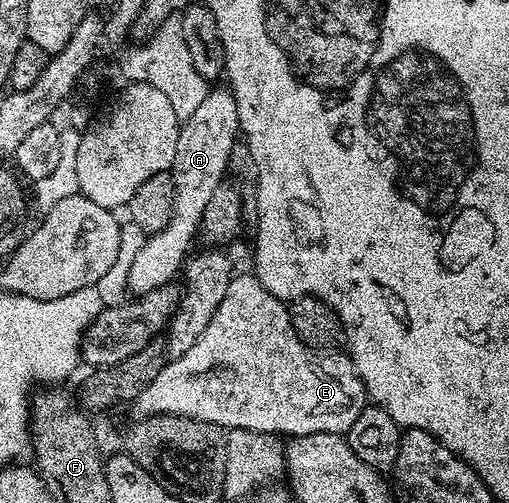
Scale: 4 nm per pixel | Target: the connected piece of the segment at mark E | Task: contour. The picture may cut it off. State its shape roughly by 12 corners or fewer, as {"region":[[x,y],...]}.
{"region":[[231,275],[192,350],[133,415],[282,438],[343,435],[367,406],[342,350]]}

